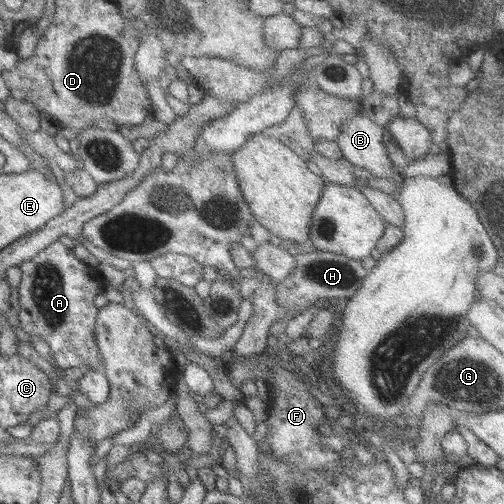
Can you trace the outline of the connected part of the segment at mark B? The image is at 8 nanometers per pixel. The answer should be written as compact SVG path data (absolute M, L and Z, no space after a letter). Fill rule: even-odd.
M356 113L346 120L333 142L338 144L342 158L355 169L366 170L369 178L394 178L399 182L384 147L383 127L366 116Z

